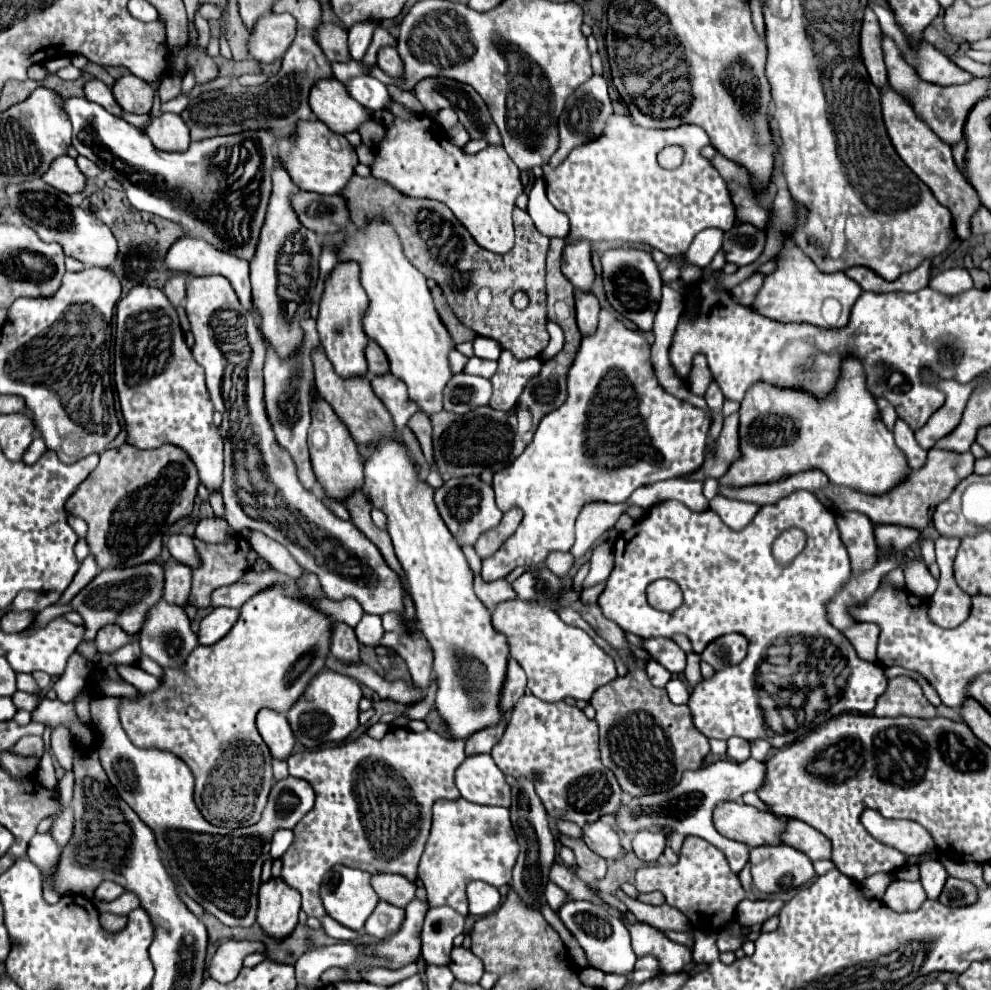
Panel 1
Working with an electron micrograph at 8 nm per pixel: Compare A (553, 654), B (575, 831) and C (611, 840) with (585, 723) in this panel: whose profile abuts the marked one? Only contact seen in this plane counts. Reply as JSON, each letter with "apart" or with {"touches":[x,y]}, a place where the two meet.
{"A":{"touches":[546,701]},"B":{"touches":[569,821]},"C":{"touches":[592,823]}}

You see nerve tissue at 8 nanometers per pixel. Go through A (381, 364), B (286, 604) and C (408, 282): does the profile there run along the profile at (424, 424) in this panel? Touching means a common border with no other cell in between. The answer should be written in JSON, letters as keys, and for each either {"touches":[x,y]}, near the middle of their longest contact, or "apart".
{"A":"apart","B":"apart","C":{"touches":[424,413]}}

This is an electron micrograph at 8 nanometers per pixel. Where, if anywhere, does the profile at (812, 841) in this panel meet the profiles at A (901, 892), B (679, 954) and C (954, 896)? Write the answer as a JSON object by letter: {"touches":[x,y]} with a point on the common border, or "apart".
{"A":"apart","B":"apart","C":"apart"}

